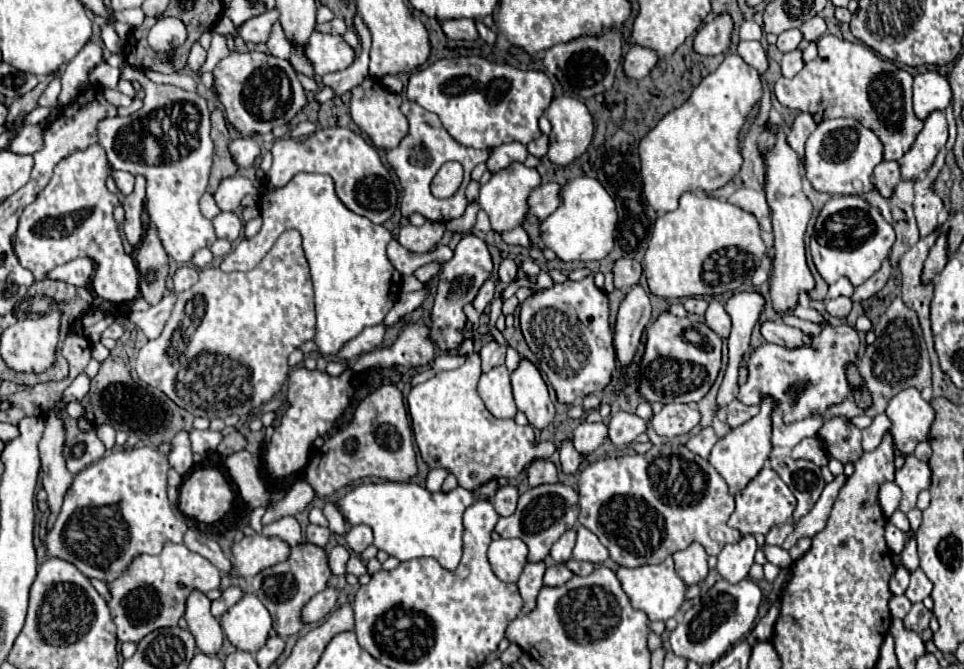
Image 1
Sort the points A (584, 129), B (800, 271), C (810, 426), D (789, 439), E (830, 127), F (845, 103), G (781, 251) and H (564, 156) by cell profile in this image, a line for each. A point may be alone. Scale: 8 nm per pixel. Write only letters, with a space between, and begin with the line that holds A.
A H
B G
C D
E
F

